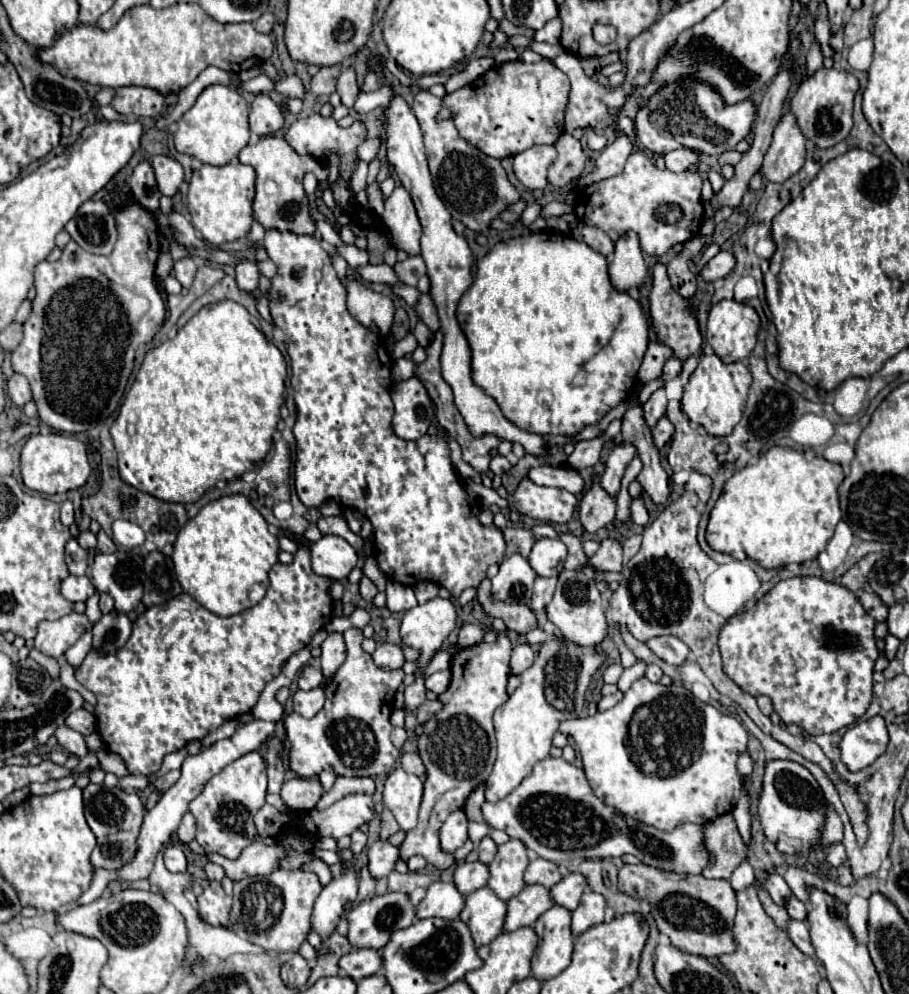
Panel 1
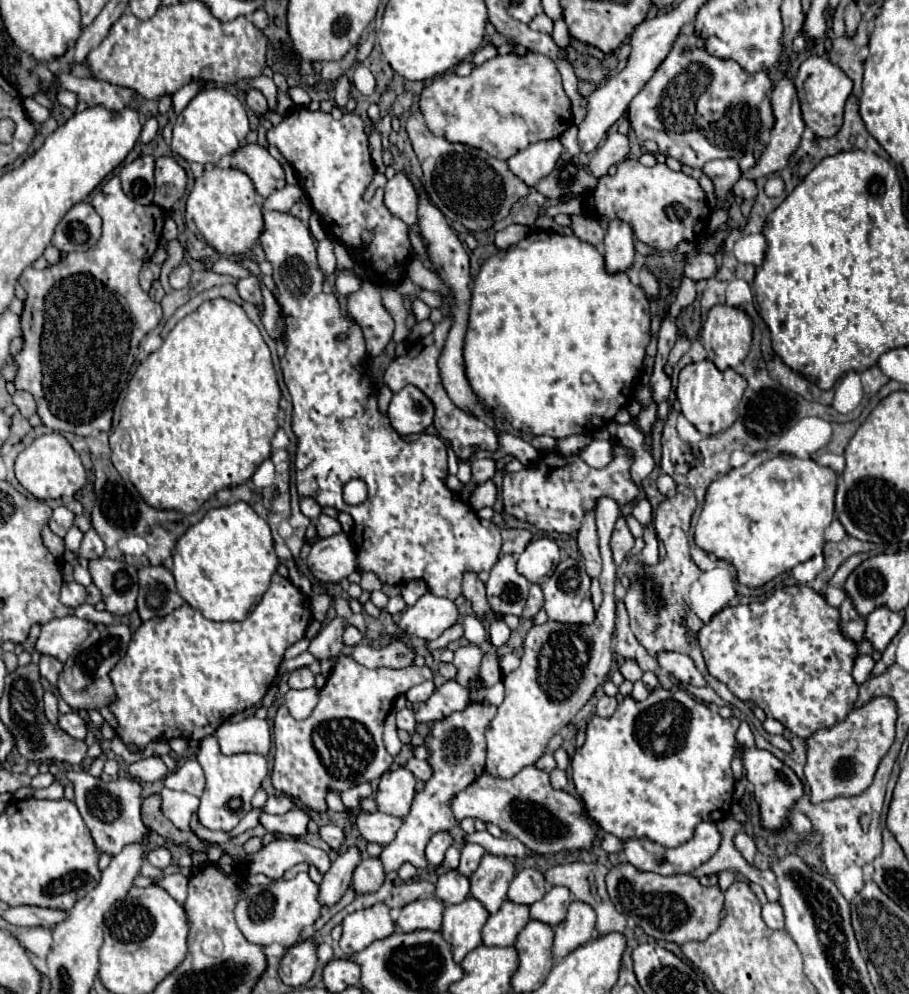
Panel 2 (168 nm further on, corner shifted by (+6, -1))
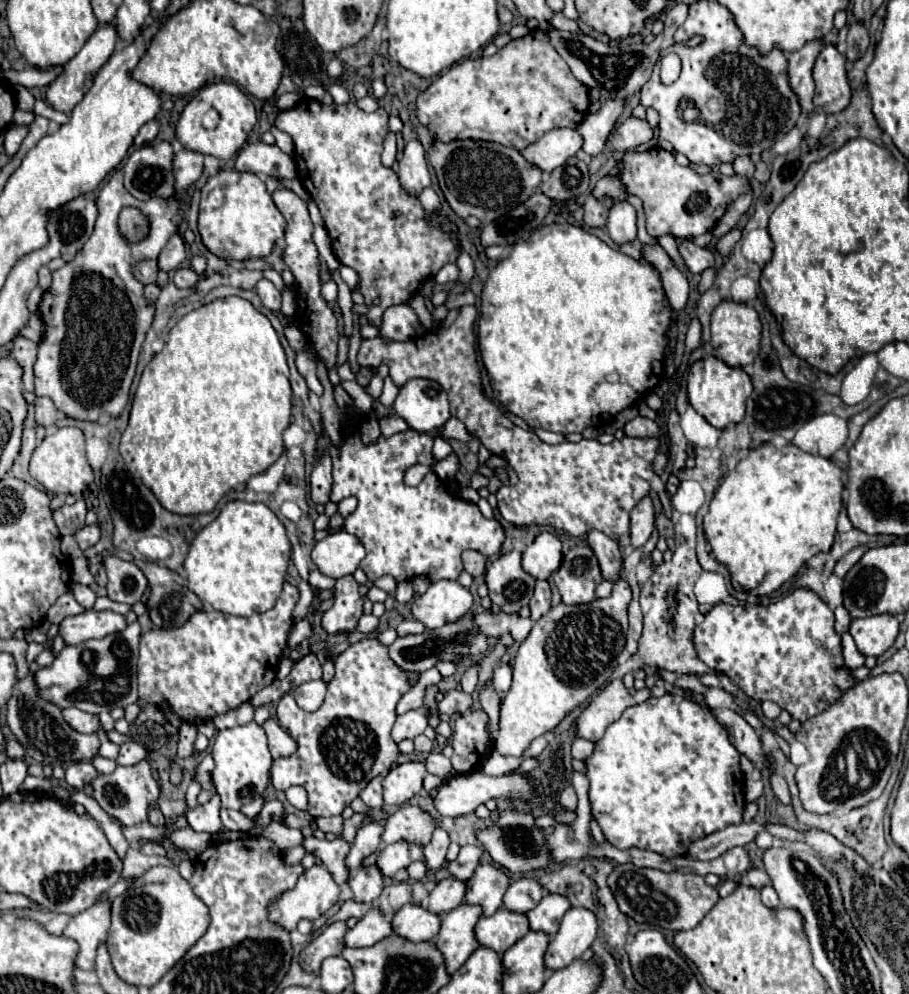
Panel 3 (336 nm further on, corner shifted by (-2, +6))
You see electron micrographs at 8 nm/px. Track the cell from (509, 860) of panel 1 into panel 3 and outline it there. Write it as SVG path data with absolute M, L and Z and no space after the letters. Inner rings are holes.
M479 864L473 876L467 880L465 904L479 904L483 916L491 916L501 908L503 894L509 888L509 878L491 864Z

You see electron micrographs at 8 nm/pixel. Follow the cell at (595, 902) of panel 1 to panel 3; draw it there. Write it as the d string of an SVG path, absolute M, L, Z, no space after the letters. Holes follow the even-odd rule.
M571 908L559 926L555 938L551 938L545 952L545 968L561 970L573 960L581 958L583 952L593 944L597 936L597 918L587 908Z

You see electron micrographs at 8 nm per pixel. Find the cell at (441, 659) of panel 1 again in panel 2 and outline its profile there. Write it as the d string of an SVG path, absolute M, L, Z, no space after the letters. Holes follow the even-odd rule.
M349 653L339 655L333 673L321 689L319 703L307 719L295 721L287 707L279 707L273 723L273 787L293 799L301 799L309 811L327 811L327 789L341 793L353 785L381 777L393 763L393 757L383 745L385 717L393 709L393 701L399 693L427 679L431 679L431 669L427 665L397 671L367 669Z

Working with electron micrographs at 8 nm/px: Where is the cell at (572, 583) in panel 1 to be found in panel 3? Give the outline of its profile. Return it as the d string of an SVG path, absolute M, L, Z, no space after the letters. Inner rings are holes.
M575 546L571 548L561 562L561 568L557 572L553 572L553 582L561 594L561 600L565 604L587 604L595 600L595 588L597 584L603 580L601 572L599 572L599 564L597 558L593 554L593 550L589 546Z

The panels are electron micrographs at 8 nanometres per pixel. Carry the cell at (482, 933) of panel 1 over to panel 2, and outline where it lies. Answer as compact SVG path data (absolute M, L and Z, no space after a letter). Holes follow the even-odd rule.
M467 897L457 905L445 907L441 933L445 935L445 939L449 939L453 947L453 959L457 959L457 963L461 963L469 951L481 945L481 929L487 919L489 911L475 897Z

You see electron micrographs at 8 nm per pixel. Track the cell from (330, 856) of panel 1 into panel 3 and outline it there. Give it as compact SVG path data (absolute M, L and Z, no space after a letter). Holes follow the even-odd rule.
M305 838L303 848L313 856L317 856L325 868L329 868L337 884L345 884L349 880L349 868L345 864L345 856L351 846L343 838L335 838L335 840Z

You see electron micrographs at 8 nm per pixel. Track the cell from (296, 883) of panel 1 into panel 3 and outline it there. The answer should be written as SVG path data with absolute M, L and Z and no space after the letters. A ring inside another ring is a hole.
M315 864L313 868L305 870L305 874L297 880L295 888L281 894L277 900L273 900L273 904L269 906L271 912L271 920L281 924L285 930L295 930L297 922L307 918L307 920L317 920L321 914L325 914L337 900L339 900L339 892L341 888L337 886L337 882L333 880L333 876L329 874L329 870L323 864Z

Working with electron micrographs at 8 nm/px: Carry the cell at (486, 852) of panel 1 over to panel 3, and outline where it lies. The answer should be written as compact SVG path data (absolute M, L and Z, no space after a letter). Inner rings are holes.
M463 846L459 856L453 862L449 862L451 876L461 882L467 882L469 876L475 872L481 854L483 854L483 850L479 846Z

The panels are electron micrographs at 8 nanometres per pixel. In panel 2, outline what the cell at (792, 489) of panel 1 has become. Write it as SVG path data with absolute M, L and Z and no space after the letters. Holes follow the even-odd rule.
M753 455L745 465L731 469L707 489L705 505L695 527L695 545L707 553L715 553L735 565L739 583L759 587L775 575L791 571L795 565L819 555L825 545L823 531L833 521L837 473L813 459L799 459L793 455L775 455L771 459Z

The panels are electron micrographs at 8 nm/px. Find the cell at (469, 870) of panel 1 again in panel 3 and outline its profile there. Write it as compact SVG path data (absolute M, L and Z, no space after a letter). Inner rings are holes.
M447 878L447 880L441 880L435 886L435 890L429 894L429 902L425 908L441 916L445 912L451 912L459 904L463 904L463 896L465 896L465 884L455 878Z

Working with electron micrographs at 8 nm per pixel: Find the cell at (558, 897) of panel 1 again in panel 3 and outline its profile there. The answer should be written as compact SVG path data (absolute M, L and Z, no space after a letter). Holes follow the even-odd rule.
M547 894L533 910L527 912L529 928L535 932L545 932L549 938L553 938L557 934L561 918L569 908L571 906L569 906L569 900L565 900L565 896Z

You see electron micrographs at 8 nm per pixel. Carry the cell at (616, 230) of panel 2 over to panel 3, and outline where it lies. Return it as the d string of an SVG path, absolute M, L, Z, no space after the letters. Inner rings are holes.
M615 202L609 208L607 232L617 244L627 244L637 238L635 226L635 208L629 202Z

